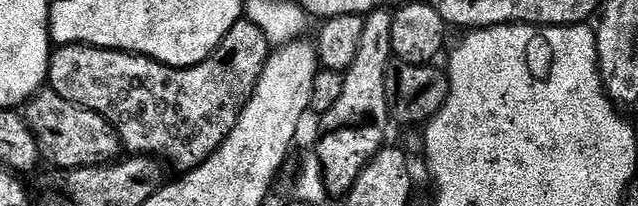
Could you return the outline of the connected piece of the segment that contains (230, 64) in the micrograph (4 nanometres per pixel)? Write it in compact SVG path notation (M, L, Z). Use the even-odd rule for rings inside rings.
M244 18L234 24L229 34L225 34L214 54L192 68L170 68L148 56L117 52L114 48L65 44L52 51L47 78L50 91L105 117L114 126L128 153L162 158L176 168L176 173L186 174L197 165L204 164L223 145L257 86L268 55L267 36L254 22Z

